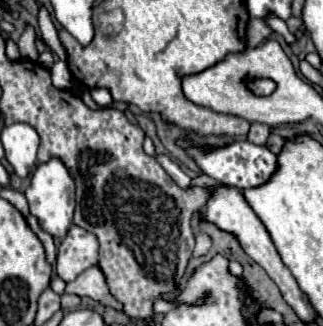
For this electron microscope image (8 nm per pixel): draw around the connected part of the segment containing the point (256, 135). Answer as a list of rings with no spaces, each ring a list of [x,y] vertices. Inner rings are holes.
[[[253,122],[251,124],[251,130],[247,134],[247,140],[253,142],[253,144],[265,144],[269,136],[269,126],[267,124],[259,124],[259,122]]]

